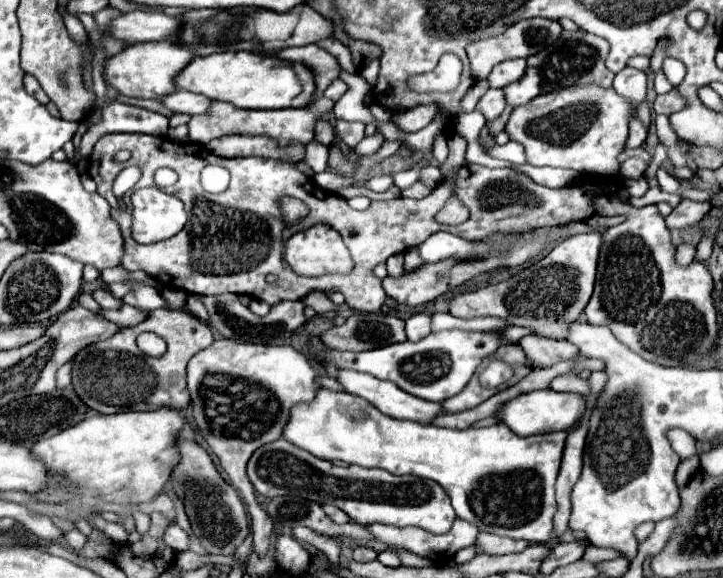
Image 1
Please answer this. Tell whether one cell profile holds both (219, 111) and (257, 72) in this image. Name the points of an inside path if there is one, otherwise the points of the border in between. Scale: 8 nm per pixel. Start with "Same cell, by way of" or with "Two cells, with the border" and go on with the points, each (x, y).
Two cells, with the border (212, 101), (225, 101), (232, 103), (236, 107), (251, 110), (302, 108), (310, 106), (312, 101)

